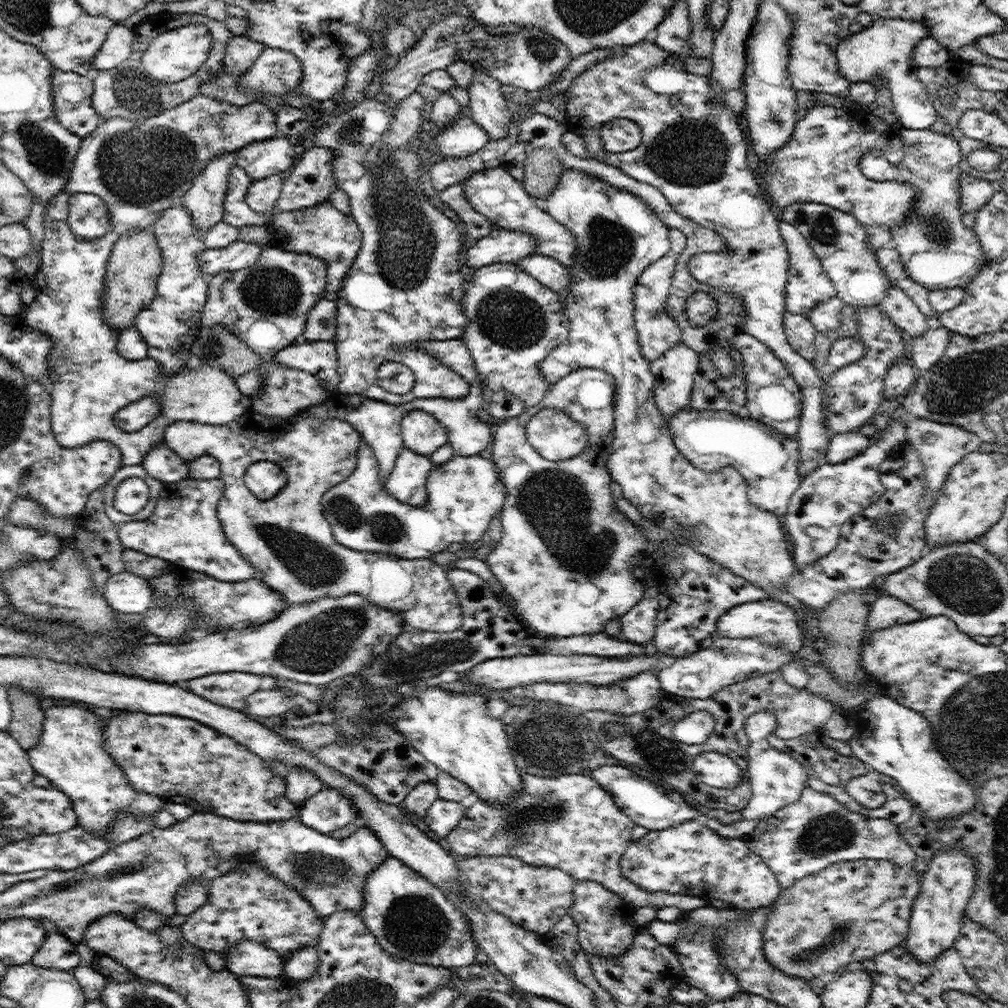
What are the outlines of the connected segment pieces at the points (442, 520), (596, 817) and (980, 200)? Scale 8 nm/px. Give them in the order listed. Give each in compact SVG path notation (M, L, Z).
M362 439L358 447L355 471L323 494L321 503L324 518L330 523L336 540L349 549L365 553L384 553L387 556L410 560L430 559L437 552L446 550L452 542L480 541L489 529L495 514L501 512L506 500L506 491L496 463L492 458L486 459L478 455L468 457L455 454L446 464L435 464L430 469L426 488L429 499L424 506L414 506L410 502L400 502L400 499L394 498L379 481L377 458Z
M526 772L521 775L522 793L512 803L494 807L478 797L472 807L464 812L464 818L460 820L458 826L445 836L451 854L463 856L465 859L510 856L523 860L526 864L557 868L573 876L575 880L599 882L635 908L653 906L660 909L664 906L675 906L681 911L691 911L708 905L708 900L702 897L650 892L636 886L622 874L620 861L628 846L633 842L632 831L636 824L616 806L610 792L596 783L591 775L563 774L555 778L540 777Z
M962 171L959 174L959 206L962 213L974 212L984 206L995 193L995 184L981 178L972 178L971 174Z

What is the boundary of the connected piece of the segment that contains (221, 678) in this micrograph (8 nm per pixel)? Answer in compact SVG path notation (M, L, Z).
M226 671L193 677L183 685L205 701L243 712L248 696L260 688L261 680L261 675Z

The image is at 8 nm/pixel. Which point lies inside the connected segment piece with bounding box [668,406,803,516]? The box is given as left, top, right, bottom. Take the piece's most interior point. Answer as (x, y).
(710, 439)

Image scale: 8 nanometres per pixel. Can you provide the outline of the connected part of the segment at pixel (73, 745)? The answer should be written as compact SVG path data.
M78 703L52 705L42 707L42 710L45 718L43 731L38 744L28 750L30 764L36 774L48 778L56 790L70 798L77 824L86 832L111 828L120 811L136 817L150 817L165 808L165 801L160 797L134 790L125 772L105 749L106 718L80 707Z

